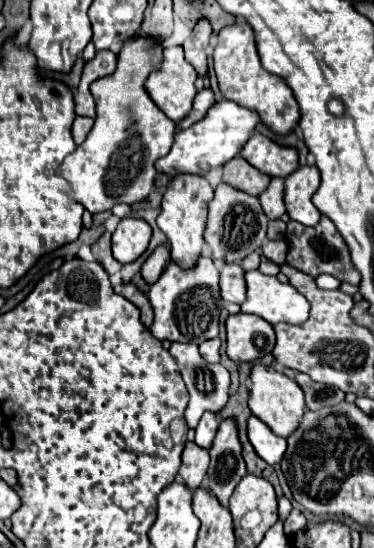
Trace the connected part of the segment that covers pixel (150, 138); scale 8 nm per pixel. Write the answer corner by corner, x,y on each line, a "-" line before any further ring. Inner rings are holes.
126,40
118,54
118,68
112,76
92,84
96,100
94,128
70,156
64,158
58,174
70,184
70,192
90,214
110,210
114,204
136,204
148,198
154,188
154,162
170,152
176,124
150,100
144,82
160,64
162,48
148,48
144,40

